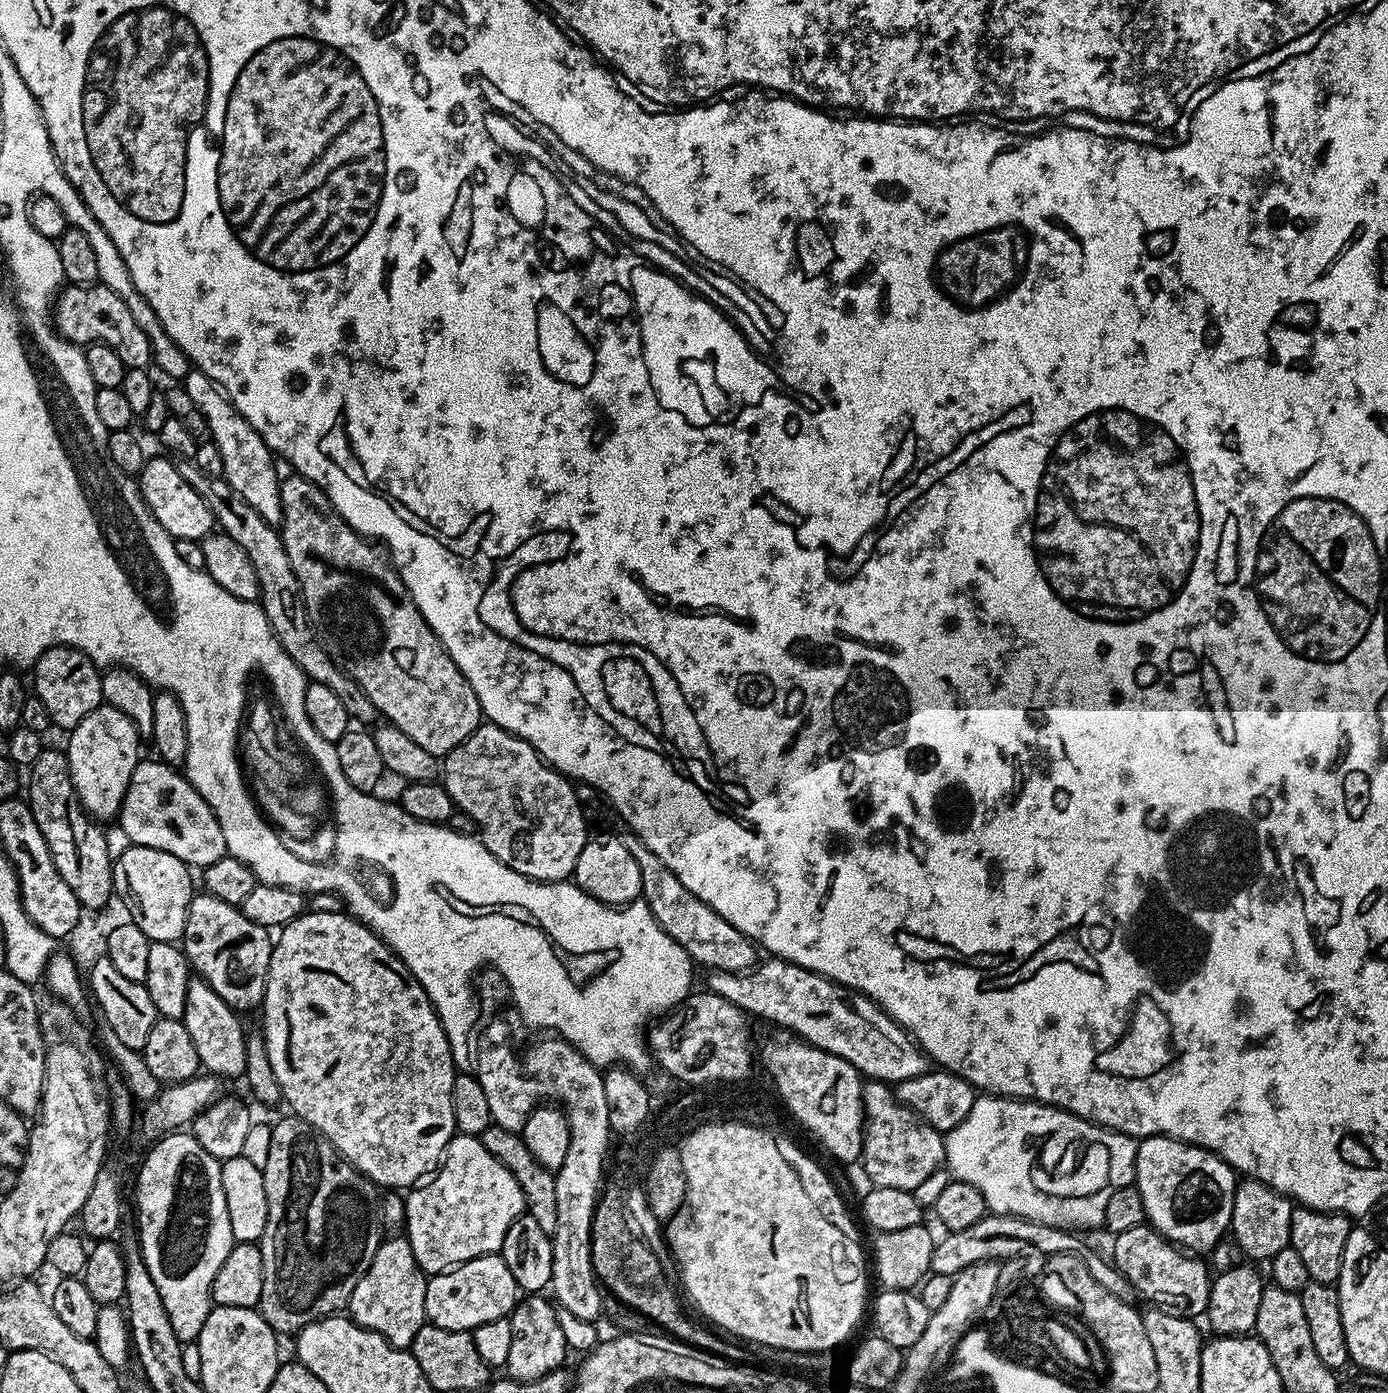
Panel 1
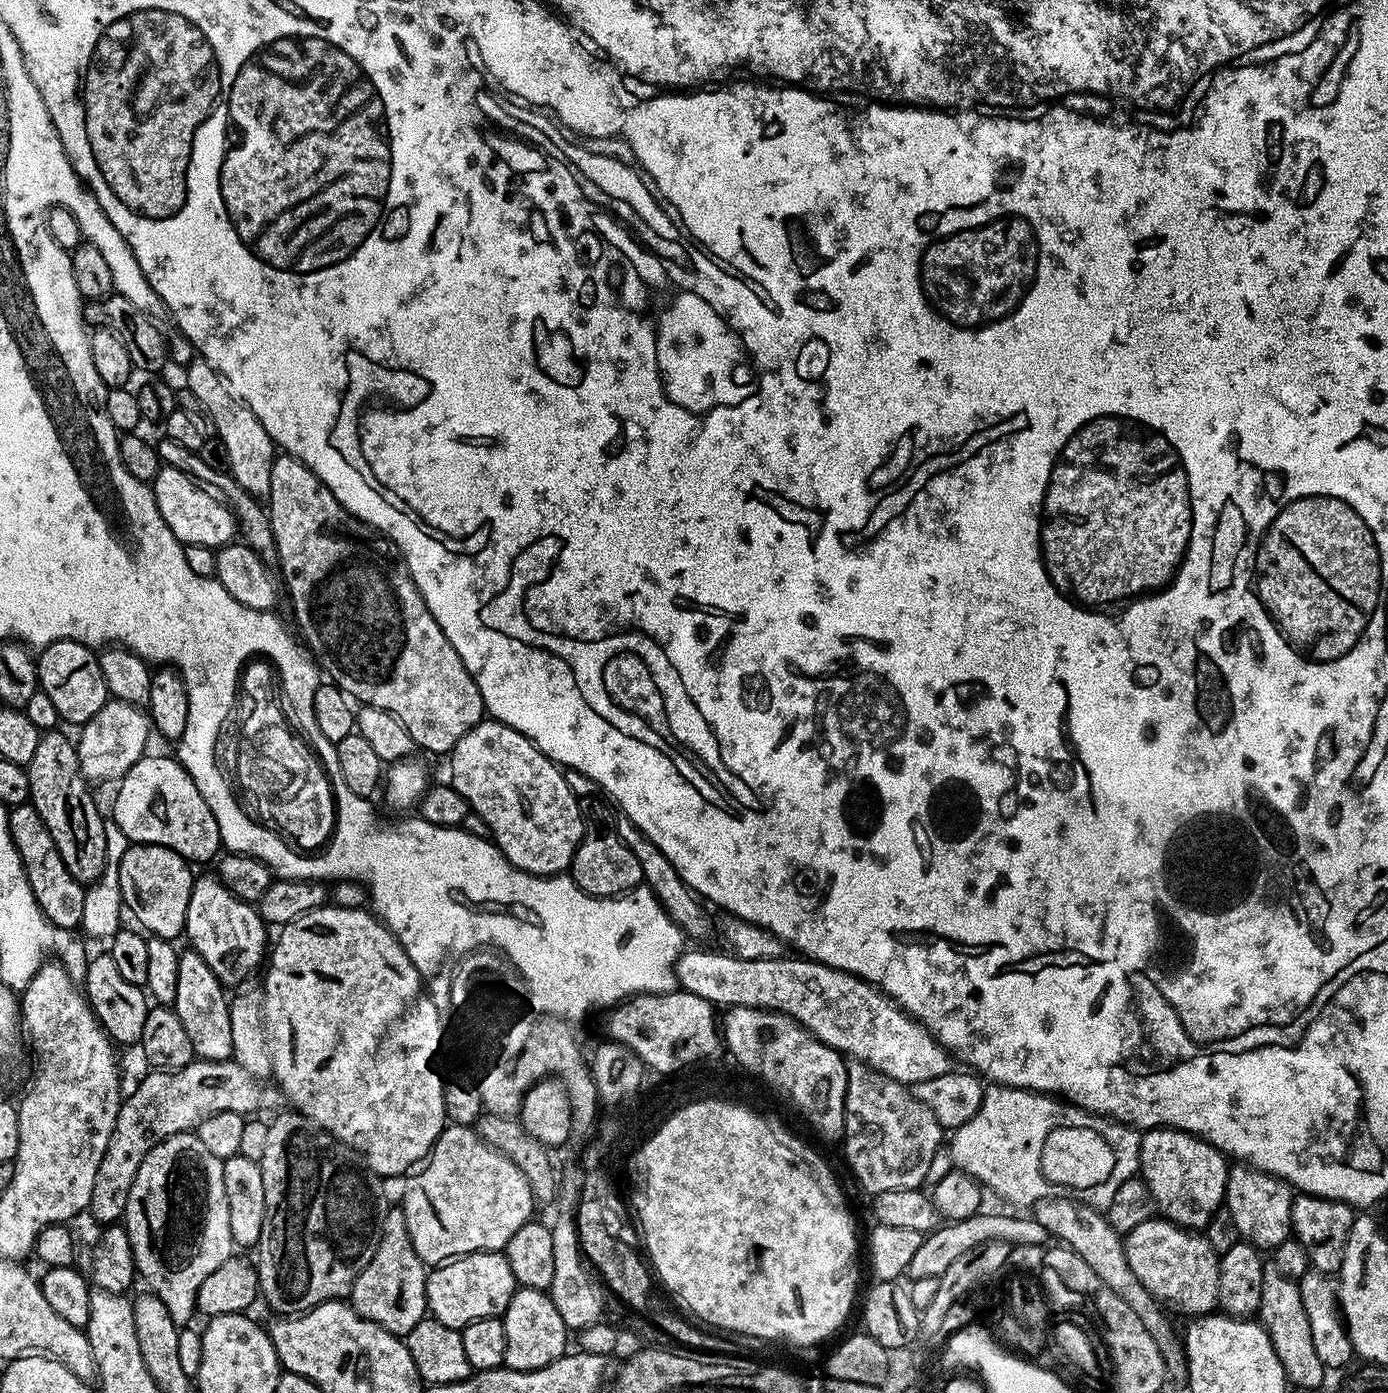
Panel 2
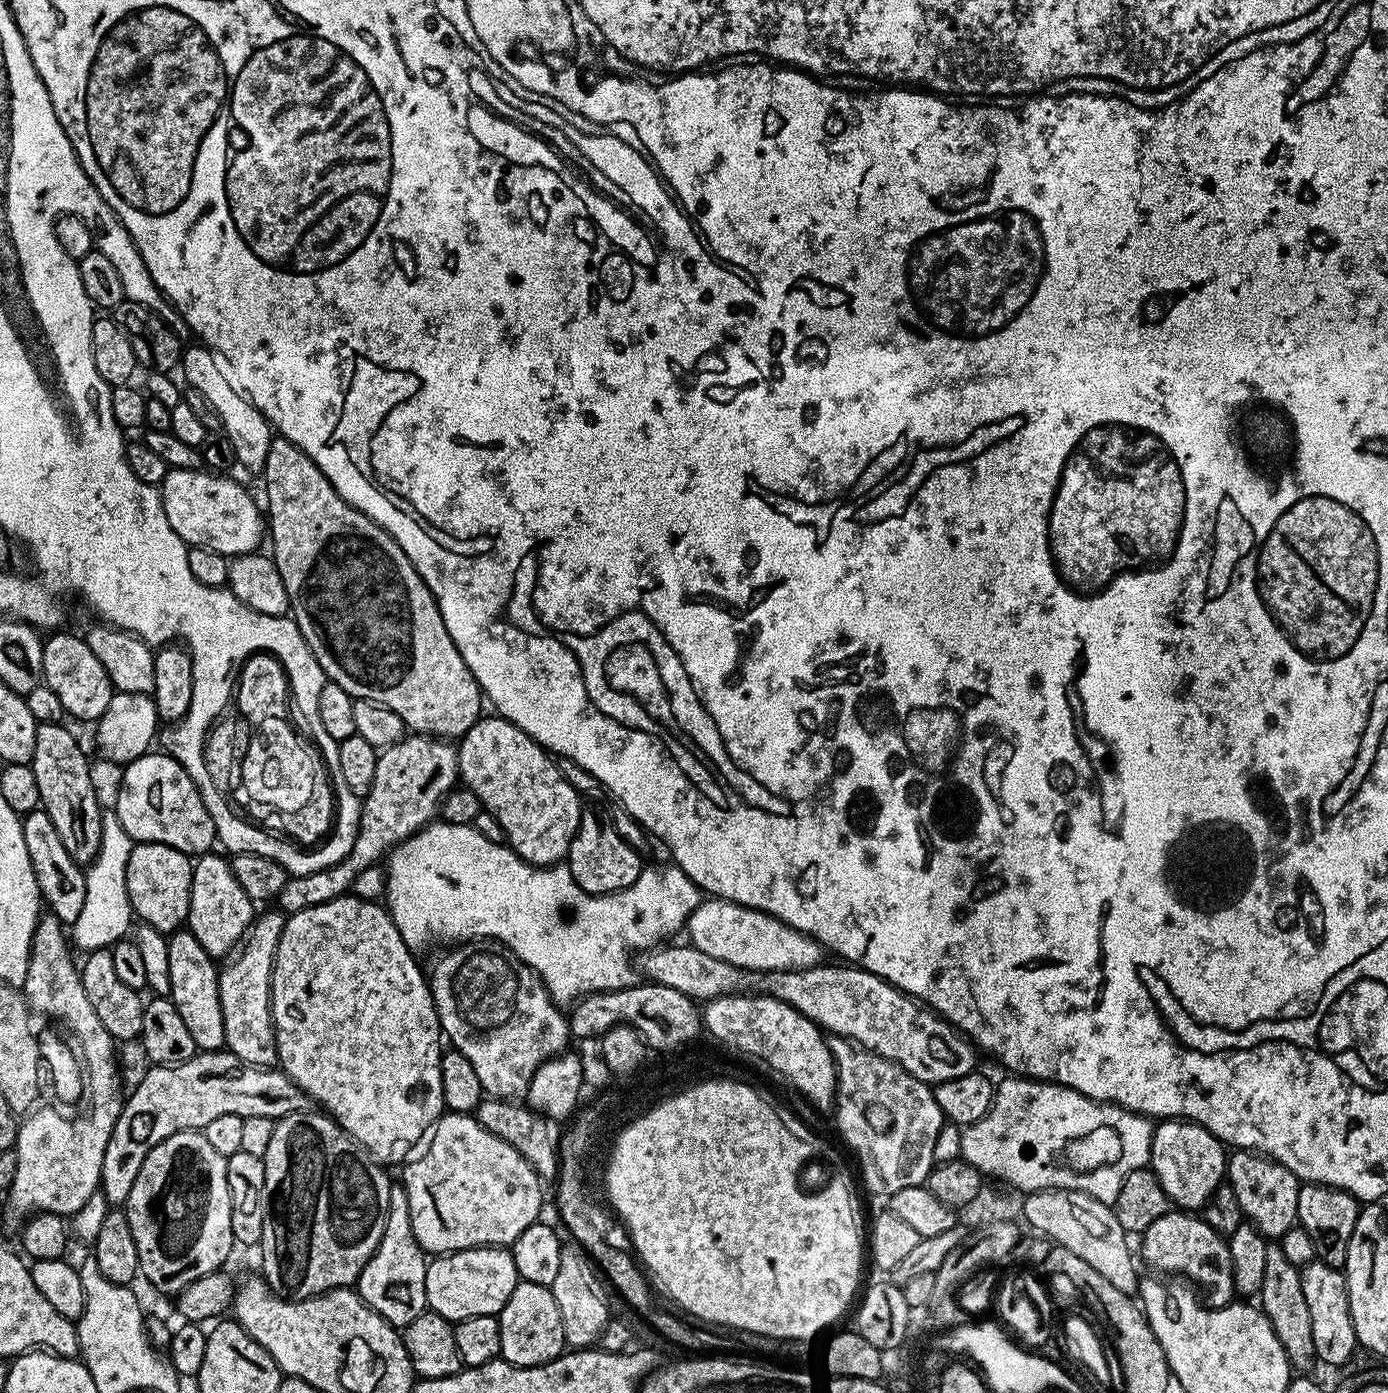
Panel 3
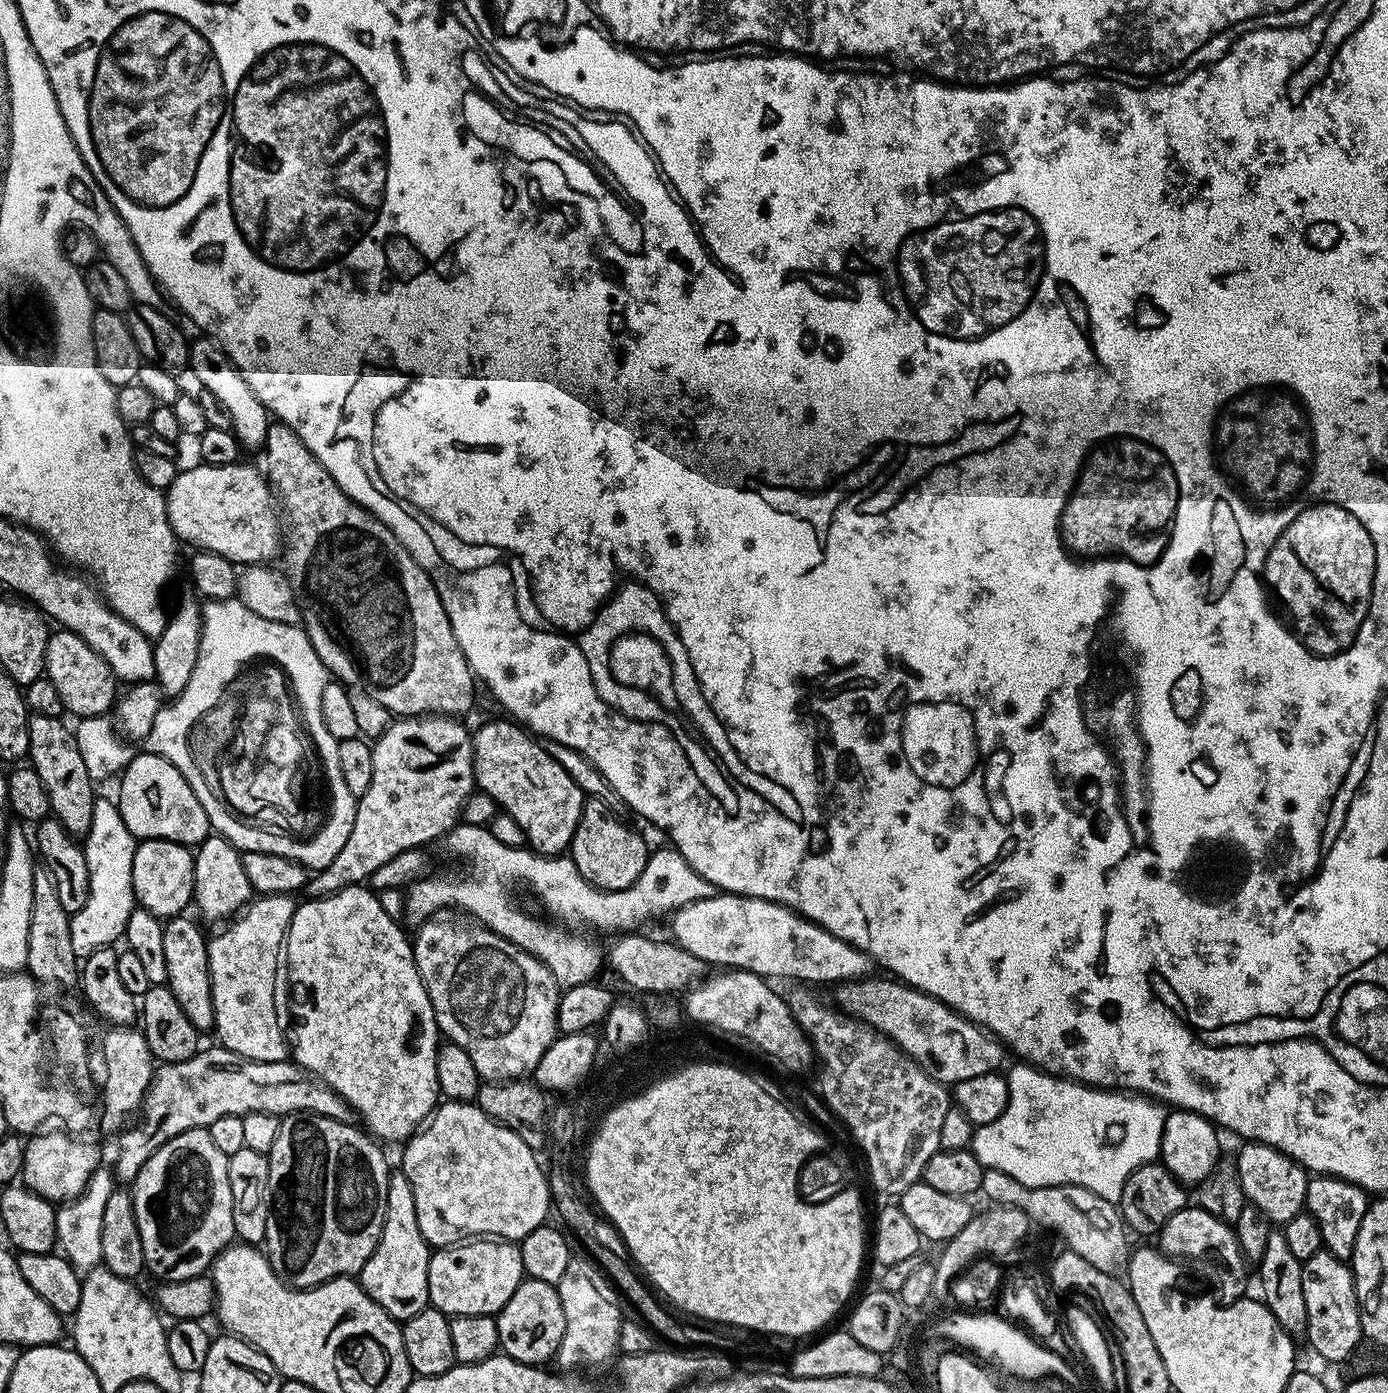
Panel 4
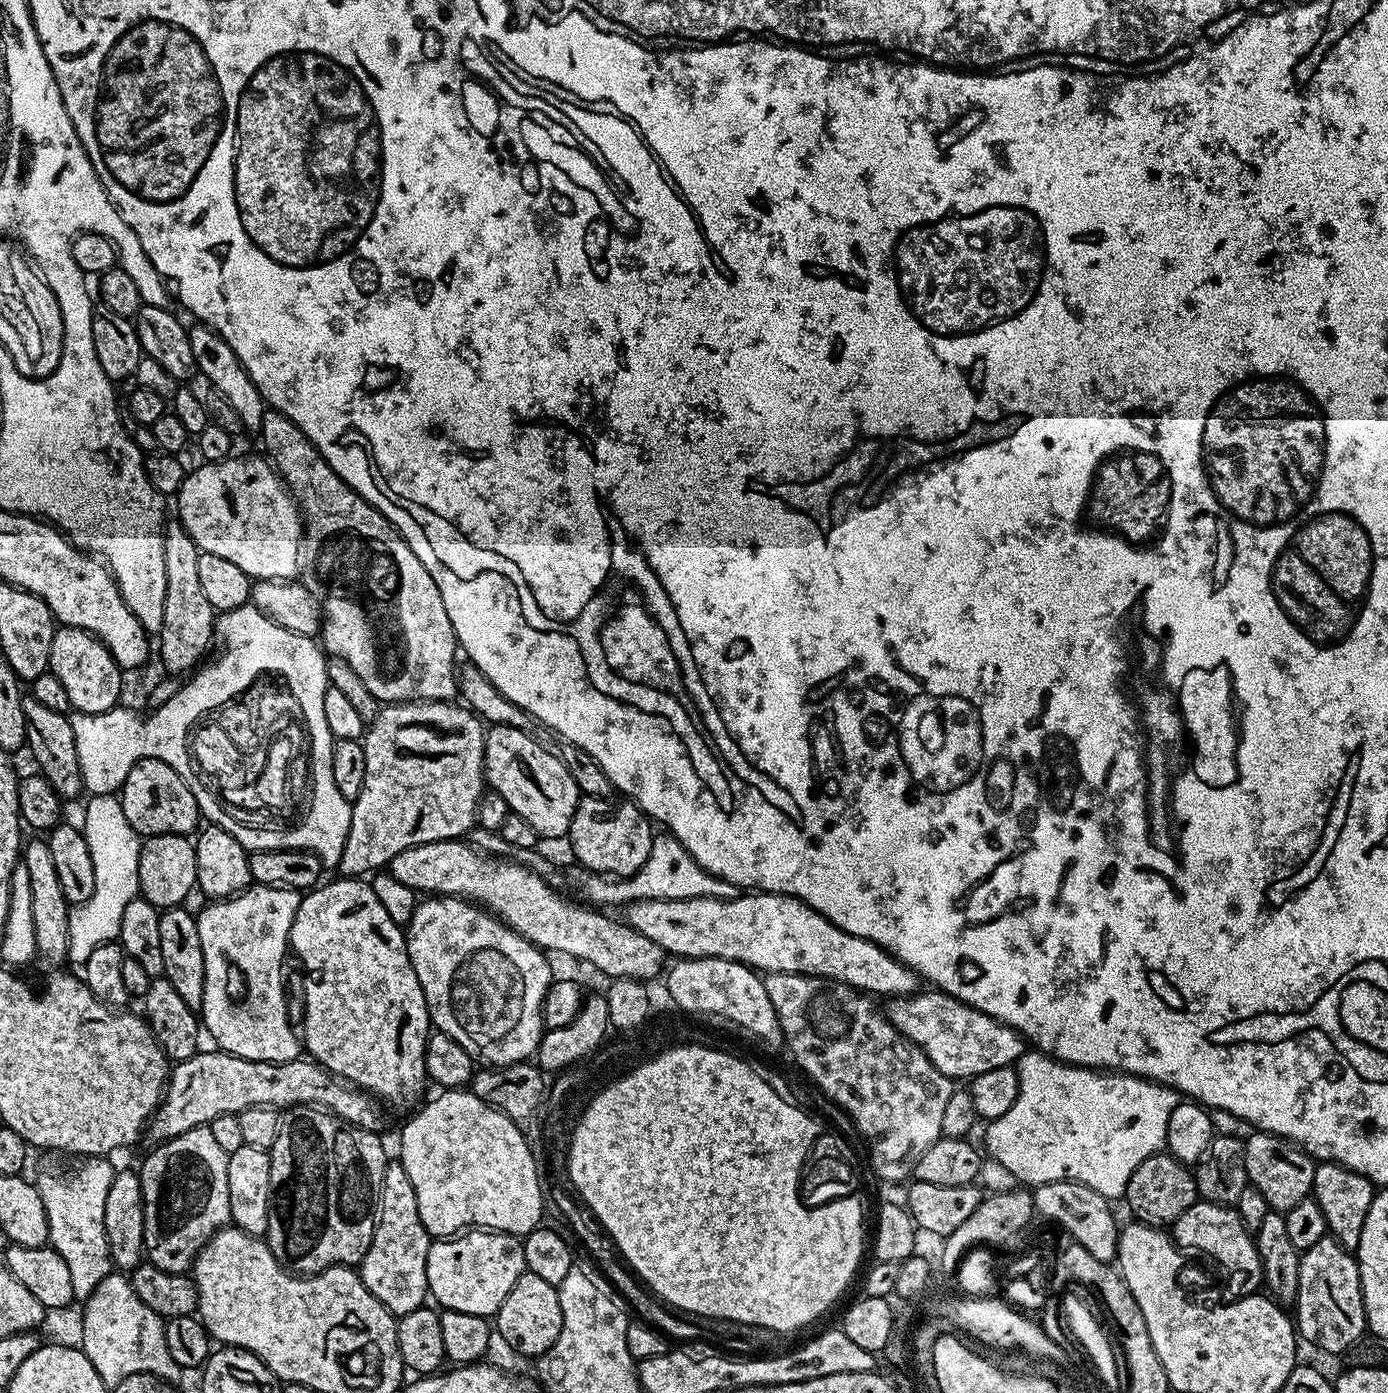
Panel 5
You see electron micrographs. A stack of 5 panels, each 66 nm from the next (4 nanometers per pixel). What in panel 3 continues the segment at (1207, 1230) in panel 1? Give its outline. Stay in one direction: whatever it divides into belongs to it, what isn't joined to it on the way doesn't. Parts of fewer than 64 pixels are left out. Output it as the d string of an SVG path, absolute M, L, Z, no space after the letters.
M1164 1118L1152 1129L1150 1167L1177 1209L1200 1210L1225 1179L1226 1148L1219 1138L1200 1124L1179 1118Z

